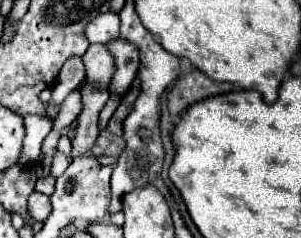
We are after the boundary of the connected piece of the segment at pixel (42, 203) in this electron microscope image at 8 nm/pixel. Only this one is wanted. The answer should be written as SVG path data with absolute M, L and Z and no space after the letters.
M31 192L29 196L29 212L33 212L33 218L35 220L41 220L45 222L47 216L51 214L53 206L51 206L51 198L41 194L41 192Z

